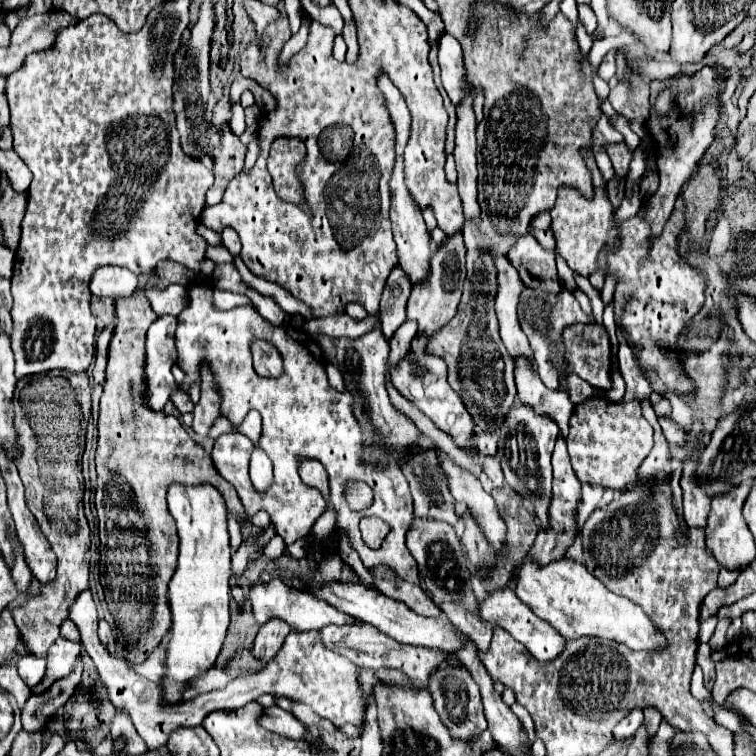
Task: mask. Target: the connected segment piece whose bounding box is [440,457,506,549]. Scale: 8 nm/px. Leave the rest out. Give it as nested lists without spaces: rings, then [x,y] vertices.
[[[440,457],[440,463],[450,479],[450,489],[456,503],[466,505],[476,515],[486,539],[494,545],[494,549],[500,549],[506,537],[506,525],[494,505],[492,495],[482,489],[482,483],[474,475],[462,471],[450,459]]]

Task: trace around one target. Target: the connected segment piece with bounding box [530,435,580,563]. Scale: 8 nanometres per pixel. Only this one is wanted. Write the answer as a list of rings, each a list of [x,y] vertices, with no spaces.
[[[562,435],[556,439],[556,447],[552,453],[552,469],[554,469],[554,487],[552,487],[550,507],[548,507],[550,525],[544,527],[542,531],[538,531],[534,547],[530,549],[530,557],[538,559],[538,563],[548,563],[550,559],[560,559],[566,553],[566,549],[572,545],[574,535],[576,535],[576,509],[578,509],[578,499],[580,499],[580,479],[576,477],[576,473],[570,465],[566,439]]]

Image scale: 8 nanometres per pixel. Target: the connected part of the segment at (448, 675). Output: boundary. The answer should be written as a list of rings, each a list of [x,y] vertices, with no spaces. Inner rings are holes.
[[[460,665],[438,667],[428,679],[428,691],[434,699],[434,707],[440,713],[442,723],[446,723],[446,727],[450,729],[450,733],[454,737],[470,739],[472,735],[478,735],[478,733],[482,733],[482,729],[486,729],[480,691],[478,691],[478,685],[474,683],[474,679],[470,677],[470,673],[466,671],[466,667],[460,667]]]

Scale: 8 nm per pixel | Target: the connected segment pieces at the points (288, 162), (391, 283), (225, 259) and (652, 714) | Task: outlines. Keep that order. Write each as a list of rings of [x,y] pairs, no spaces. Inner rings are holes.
[[[280,137],[272,143],[268,157],[268,171],[274,179],[276,193],[286,201],[298,205],[302,211],[308,211],[304,187],[298,177],[298,165],[306,159],[306,147],[300,139]]]
[[[400,265],[394,267],[394,271],[390,273],[386,281],[379,308],[379,312],[382,313],[380,325],[382,325],[382,333],[386,335],[386,339],[390,339],[396,327],[406,321],[406,303],[408,303],[410,287],[412,285],[410,285],[406,271]]]
[[[223,244],[218,246],[209,245],[206,250],[206,258],[212,260],[216,264],[229,263],[234,260],[234,257]]]
[[[645,707],[644,710],[644,723],[650,733],[650,737],[654,737],[658,731],[661,723],[662,716],[660,712],[653,707]]]

